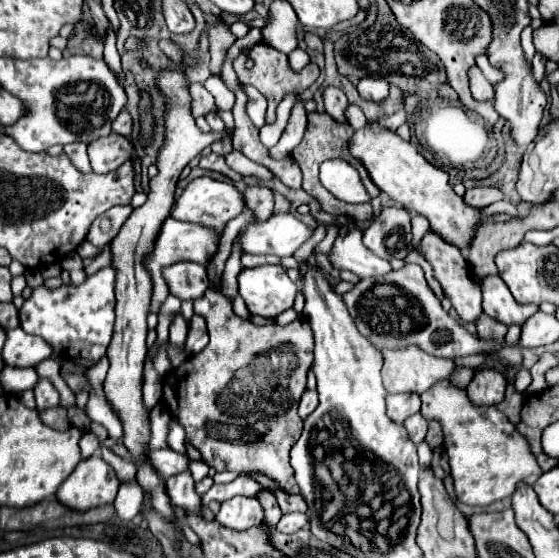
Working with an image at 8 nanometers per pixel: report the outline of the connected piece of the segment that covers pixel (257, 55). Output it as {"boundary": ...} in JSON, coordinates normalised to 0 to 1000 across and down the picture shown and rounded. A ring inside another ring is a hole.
{"boundary":[[[460,77],[453,88],[449,88],[449,99],[445,99],[453,109],[456,109],[456,120],[453,124],[438,124],[438,99],[428,99],[420,109],[417,109],[417,120],[420,120],[420,131],[428,138],[431,149],[438,152],[453,152],[463,159],[463,167],[478,177],[481,185],[481,195],[478,195],[478,220],[488,220],[492,217],[492,195],[496,188],[503,185],[503,177],[517,167],[531,167],[538,170],[567,138],[571,138],[571,120],[564,113],[553,113],[546,116],[538,127],[524,127],[517,120],[517,106],[510,95],[488,88],[485,81],[478,77]]]}

